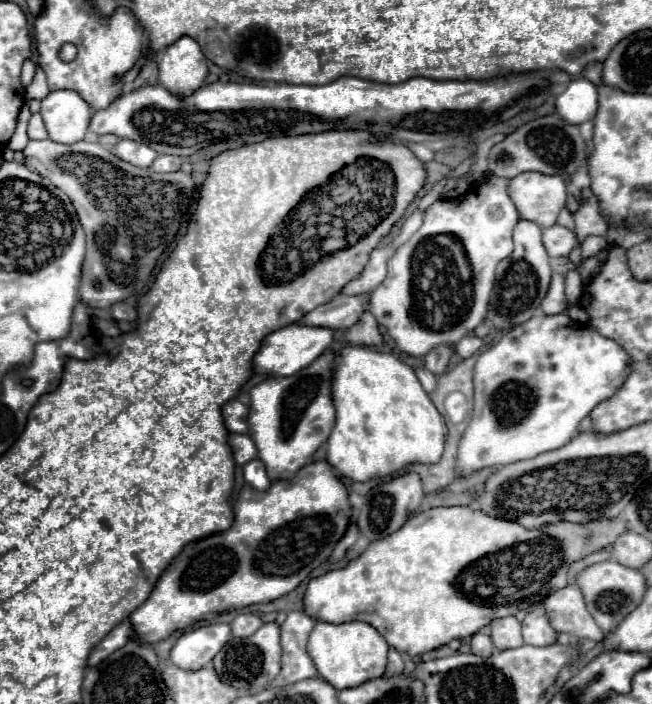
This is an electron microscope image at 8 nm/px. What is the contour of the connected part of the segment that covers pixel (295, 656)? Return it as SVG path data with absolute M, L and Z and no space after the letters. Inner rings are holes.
M288 612L286 622L280 626L282 640L282 672L272 686L294 684L298 680L318 676L312 660L306 654L308 634L314 626L314 618L304 612Z

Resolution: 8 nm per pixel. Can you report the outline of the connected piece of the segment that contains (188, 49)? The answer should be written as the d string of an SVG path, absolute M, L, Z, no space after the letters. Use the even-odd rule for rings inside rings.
M184 36L158 58L158 82L174 96L190 96L208 76L206 58L196 40Z

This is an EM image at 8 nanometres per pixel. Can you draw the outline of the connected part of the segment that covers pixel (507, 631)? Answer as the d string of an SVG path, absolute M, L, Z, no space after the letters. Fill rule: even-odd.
M514 616L498 618L490 624L492 628L492 642L498 650L508 650L508 648L520 648L524 644L522 640L522 628L520 622Z

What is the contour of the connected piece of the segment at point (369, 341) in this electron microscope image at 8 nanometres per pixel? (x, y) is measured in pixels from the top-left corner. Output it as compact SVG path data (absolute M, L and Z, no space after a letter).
M364 312L362 318L346 330L346 342L352 346L380 346L384 344L384 336L378 330L378 322L370 312Z

